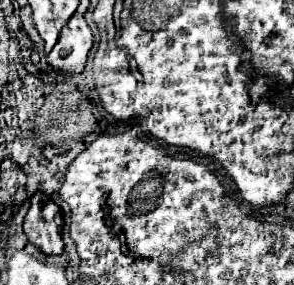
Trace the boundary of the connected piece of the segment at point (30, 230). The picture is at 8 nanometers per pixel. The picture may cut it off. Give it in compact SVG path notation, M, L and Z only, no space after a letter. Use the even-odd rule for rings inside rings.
M35 193L31 197L31 209L27 211L23 231L27 239L45 255L63 253L63 239L55 221L57 215L59 207L45 193Z

